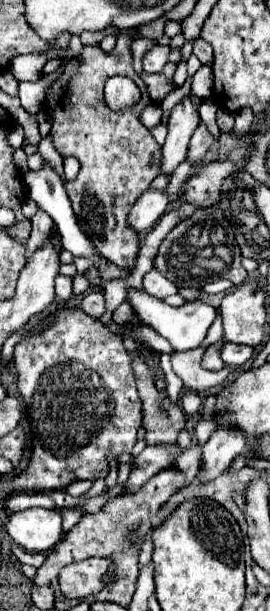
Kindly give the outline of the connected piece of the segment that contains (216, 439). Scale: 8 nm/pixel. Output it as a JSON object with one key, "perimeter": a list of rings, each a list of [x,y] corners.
{"perimeter":[[[226,426],[214,430],[210,440],[202,448],[202,462],[206,468],[204,480],[212,480],[220,476],[230,462],[244,450],[246,434],[236,426]]]}

